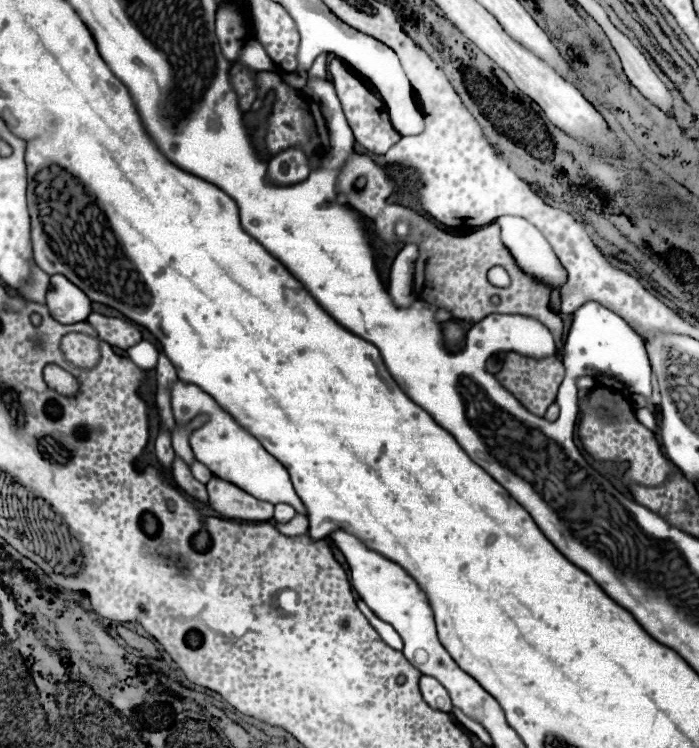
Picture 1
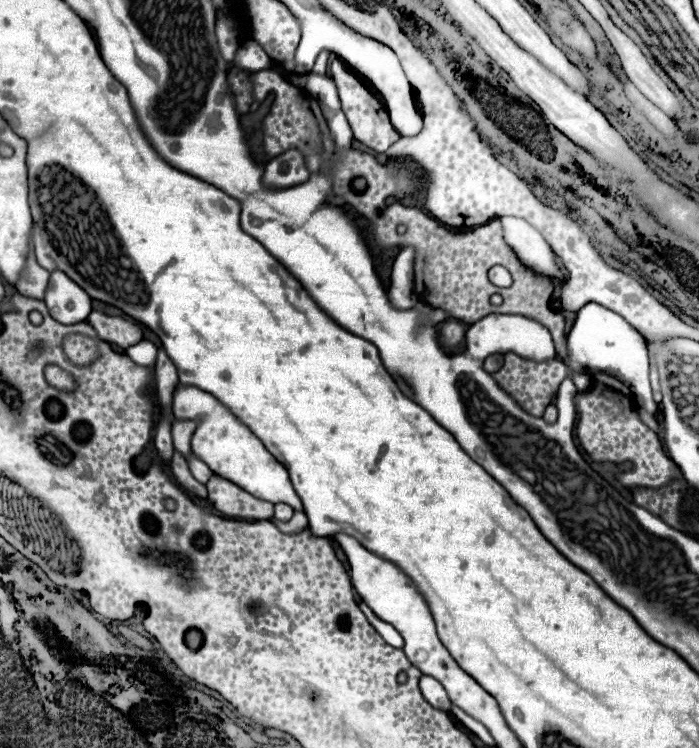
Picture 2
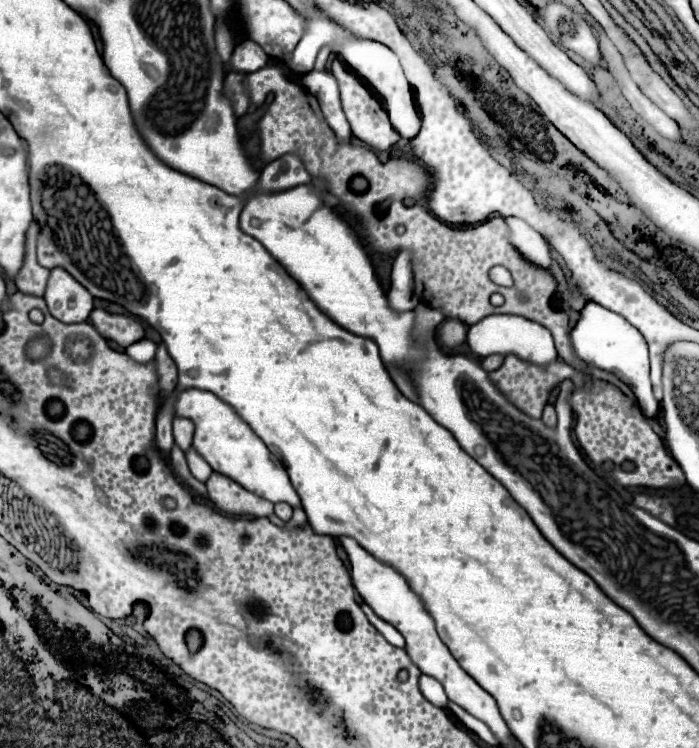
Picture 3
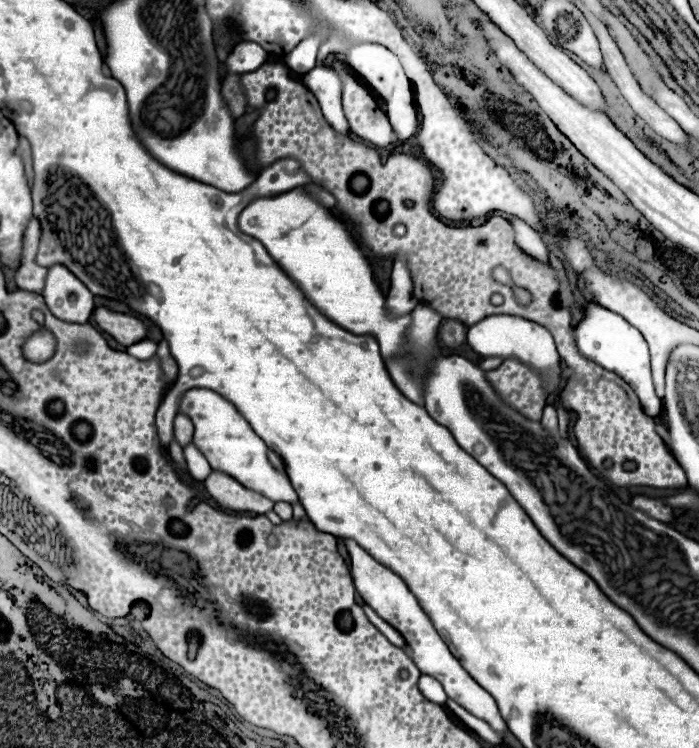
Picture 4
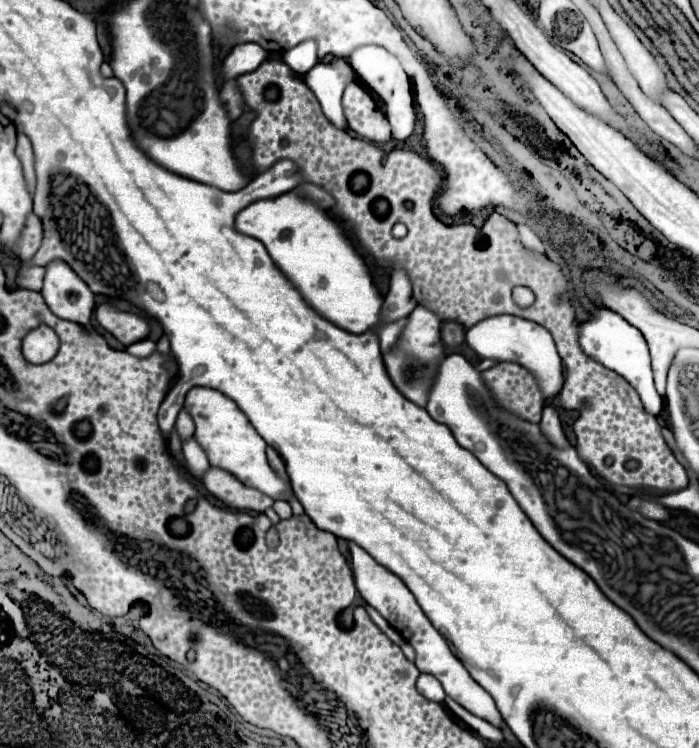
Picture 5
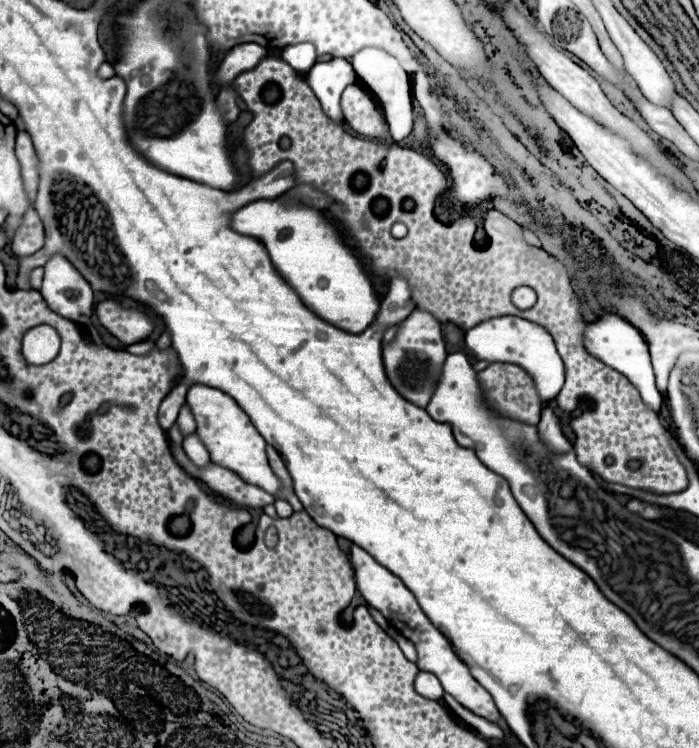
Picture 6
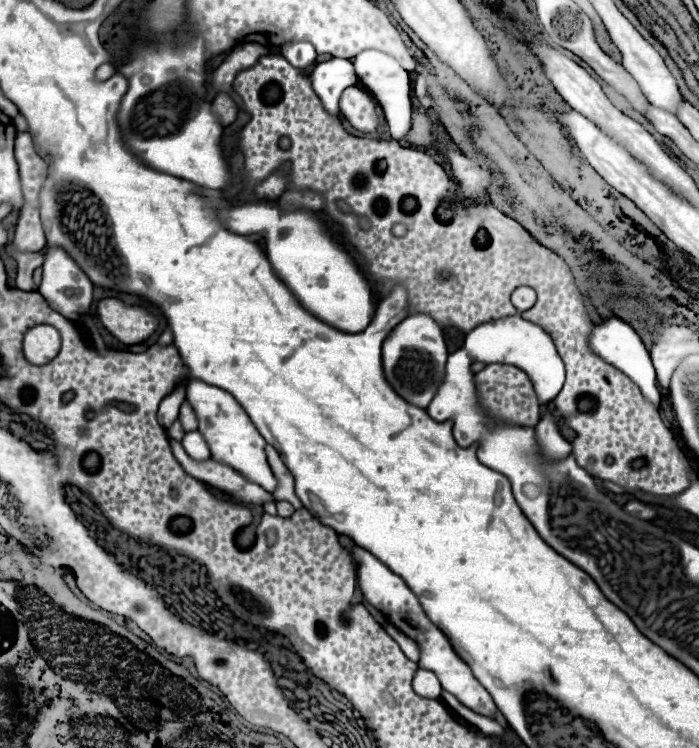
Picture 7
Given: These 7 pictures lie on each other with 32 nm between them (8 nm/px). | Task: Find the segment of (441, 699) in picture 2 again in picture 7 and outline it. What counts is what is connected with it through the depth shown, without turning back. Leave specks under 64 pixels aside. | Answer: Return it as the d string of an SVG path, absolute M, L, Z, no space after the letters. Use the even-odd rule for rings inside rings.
M418 668L412 686L414 686L416 694L424 696L424 698L438 700L440 694L442 694L442 686L440 686L438 678L434 676L434 672L428 672L428 670L422 670L422 668Z

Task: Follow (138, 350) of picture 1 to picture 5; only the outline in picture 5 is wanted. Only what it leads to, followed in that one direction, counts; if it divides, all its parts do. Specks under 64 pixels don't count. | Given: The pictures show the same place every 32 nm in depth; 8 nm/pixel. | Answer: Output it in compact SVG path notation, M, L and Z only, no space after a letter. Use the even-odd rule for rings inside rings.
M142 340L142 342L130 344L126 352L132 354L132 356L138 356L138 358L148 358L154 350L156 350L156 344L154 344L154 342L150 342L150 340Z

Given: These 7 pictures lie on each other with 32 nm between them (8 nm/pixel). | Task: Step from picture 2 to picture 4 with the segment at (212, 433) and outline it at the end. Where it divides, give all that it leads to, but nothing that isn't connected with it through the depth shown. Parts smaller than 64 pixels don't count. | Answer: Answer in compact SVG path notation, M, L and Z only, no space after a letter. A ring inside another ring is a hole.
M192 388L186 394L182 394L178 414L186 414L188 418L192 418L192 422L196 426L194 444L206 456L206 460L210 462L210 466L214 470L220 470L220 472L232 476L246 488L252 488L254 492L258 492L274 502L278 502L278 500L288 502L288 504L298 502L298 496L296 496L288 476L270 464L266 444L256 436L256 432L250 428L250 424L236 412L236 408L228 400L224 400L222 396L218 396L212 390Z

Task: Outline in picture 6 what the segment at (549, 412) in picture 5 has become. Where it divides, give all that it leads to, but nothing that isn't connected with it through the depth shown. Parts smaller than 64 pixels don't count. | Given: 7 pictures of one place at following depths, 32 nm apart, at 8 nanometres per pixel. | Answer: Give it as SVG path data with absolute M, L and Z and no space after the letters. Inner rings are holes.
M546 408L542 412L542 420L538 422L538 430L540 430L544 442L550 446L550 450L562 453L572 449L571 443L563 436L560 420L552 408Z

